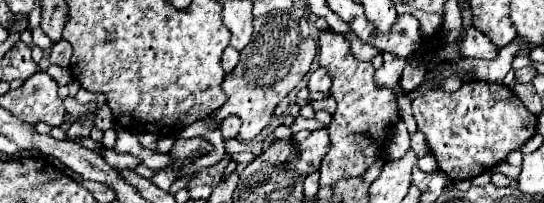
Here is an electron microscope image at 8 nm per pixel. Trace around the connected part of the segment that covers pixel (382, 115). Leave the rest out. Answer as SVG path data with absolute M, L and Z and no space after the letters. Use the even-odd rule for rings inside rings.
M320 32L320 66L326 68L332 74L332 96L338 102L338 108L332 116L332 122L328 126L328 134L330 134L330 150L328 154L322 158L322 166L320 166L320 186L334 186L338 180L342 178L352 178L352 176L362 176L362 170L366 170L368 166L372 166L380 156L382 150L386 146L386 138L392 132L392 128L396 126L400 114L398 114L398 106L396 106L396 94L394 90L378 90L374 86L374 68L370 62L358 62L354 58L350 58L350 44L346 42L346 38L342 34L332 34L332 32Z

